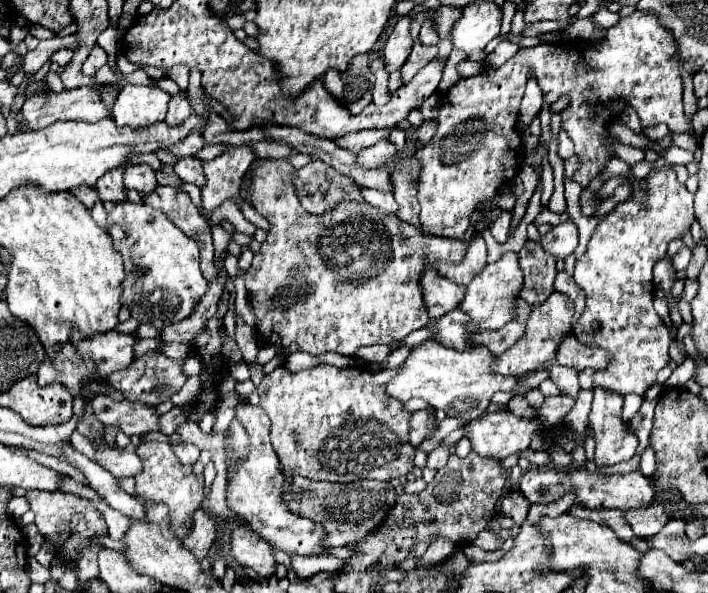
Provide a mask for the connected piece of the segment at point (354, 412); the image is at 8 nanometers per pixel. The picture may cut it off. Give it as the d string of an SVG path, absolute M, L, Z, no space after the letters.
M317 365L317 367L311 367L311 369L305 369L305 371L299 371L299 373L289 373L285 367L277 367L273 373L265 375L261 385L259 385L259 397L261 397L261 409L265 409L265 413L269 415L271 419L271 445L283 465L283 473L285 477L295 477L295 475L301 475L301 477L309 477L313 481L329 481L329 483L355 483L355 481L363 481L363 479L379 479L379 481L391 481L391 479L399 479L399 477L407 477L409 473L413 473L413 457L415 457L415 447L409 445L409 417L411 417L411 411L403 409L403 403L401 401L395 401L393 397L389 397L385 393L385 387L387 387L387 381L393 379L397 375L397 369L381 369L381 371L369 371L369 369L363 369L363 367L345 367L345 369L339 369L335 365Z

